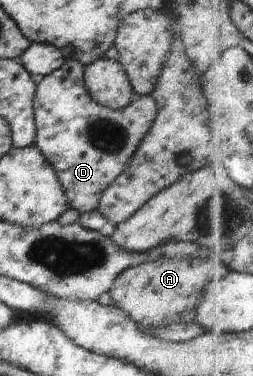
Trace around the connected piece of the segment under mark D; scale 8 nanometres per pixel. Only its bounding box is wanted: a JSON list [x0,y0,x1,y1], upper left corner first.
[32,58,157,213]

